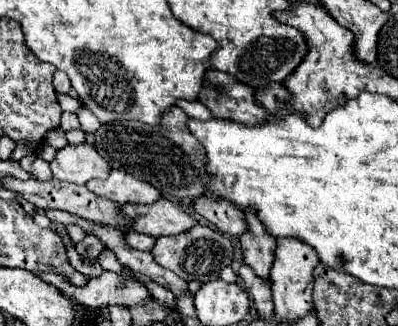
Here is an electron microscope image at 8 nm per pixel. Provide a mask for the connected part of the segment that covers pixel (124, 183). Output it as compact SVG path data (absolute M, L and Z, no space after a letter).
M111 170L107 180L91 180L87 188L103 198L109 198L117 204L149 204L161 198L161 192L155 186L133 178L123 170Z

